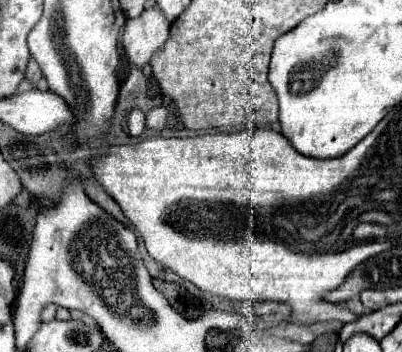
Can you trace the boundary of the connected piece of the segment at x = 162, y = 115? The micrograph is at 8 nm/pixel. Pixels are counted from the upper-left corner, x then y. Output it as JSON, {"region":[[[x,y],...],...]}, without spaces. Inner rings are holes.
{"region":[[[157,107],[146,112],[146,128],[154,128],[154,130],[162,130],[168,128],[169,111],[165,107]]]}

